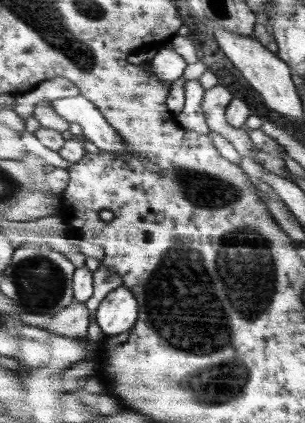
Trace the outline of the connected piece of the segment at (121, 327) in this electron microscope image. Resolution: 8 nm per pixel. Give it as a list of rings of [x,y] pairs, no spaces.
[[[121,285],[101,301],[95,310],[95,323],[105,337],[130,331],[139,317],[139,307],[133,293]]]

